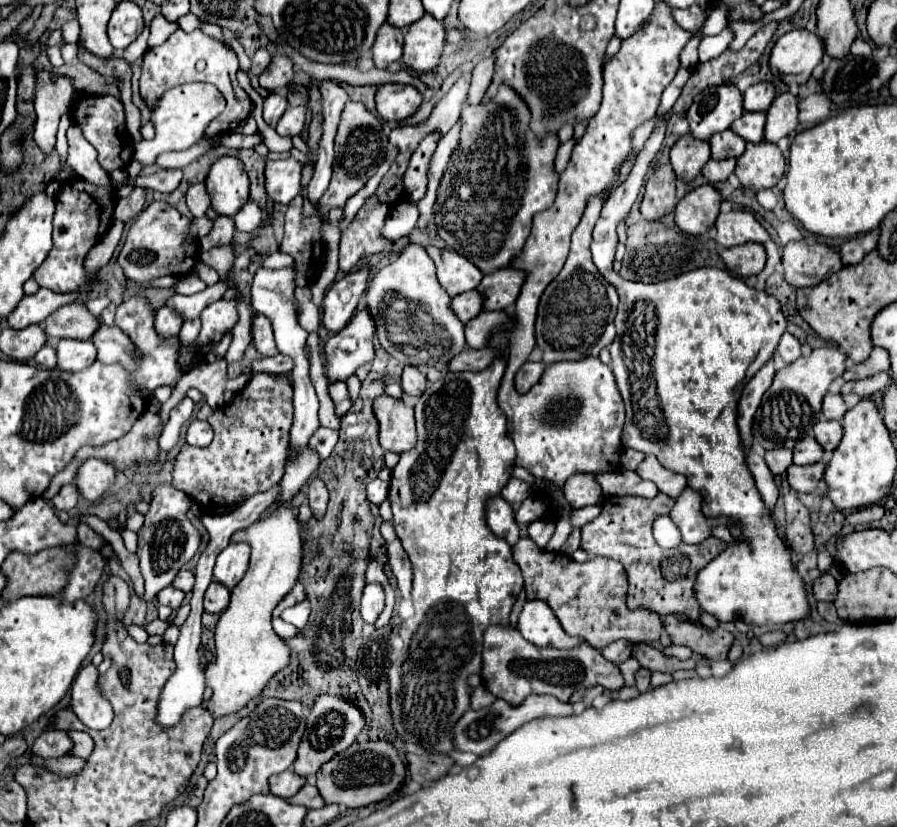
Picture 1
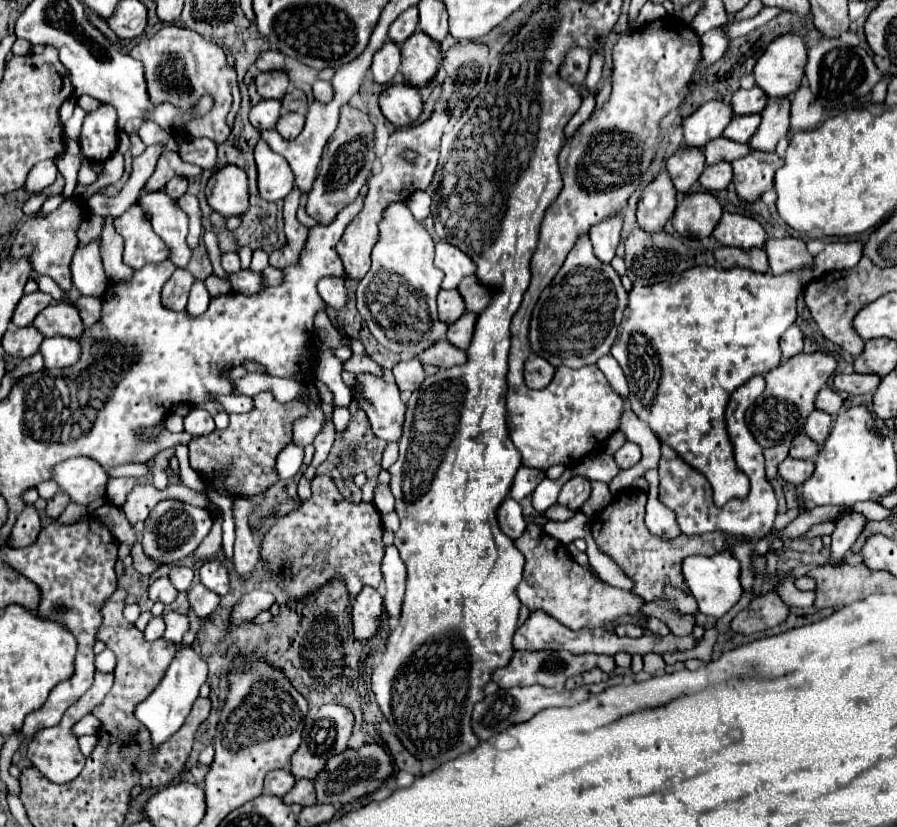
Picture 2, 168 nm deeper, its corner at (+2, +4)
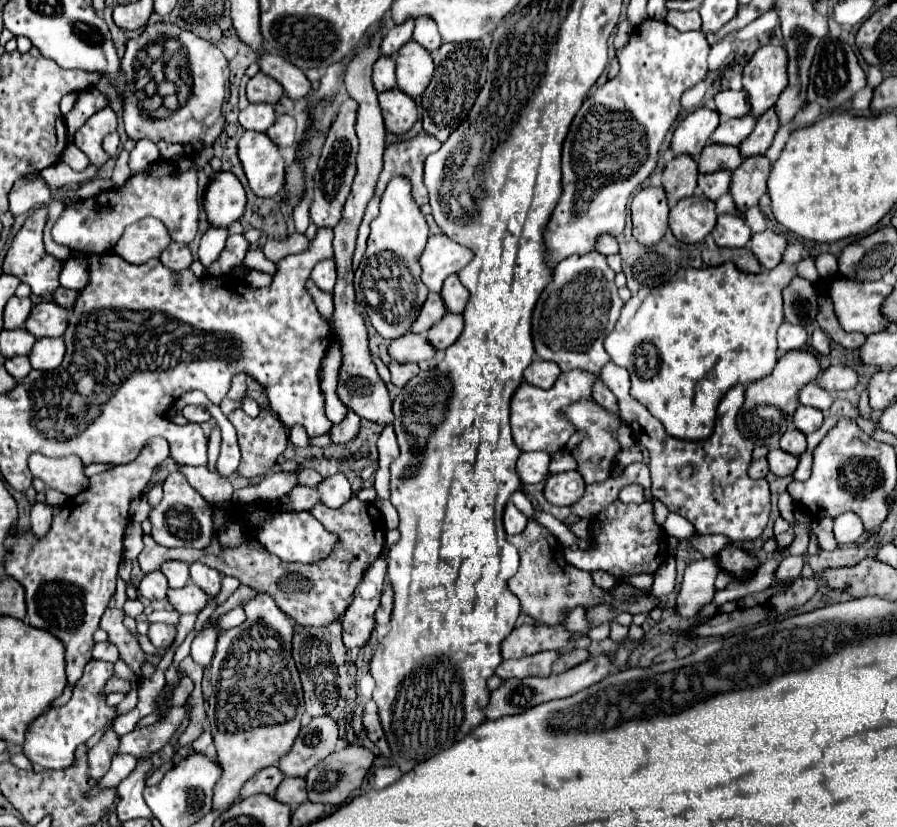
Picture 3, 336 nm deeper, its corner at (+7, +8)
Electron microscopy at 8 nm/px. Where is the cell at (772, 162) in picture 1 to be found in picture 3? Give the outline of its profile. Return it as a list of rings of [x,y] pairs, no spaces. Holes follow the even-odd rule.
[[[751,156],[733,170],[731,194],[735,198],[737,210],[745,212],[751,206],[757,206],[759,198],[767,192],[767,176],[771,172],[771,160],[767,156]]]

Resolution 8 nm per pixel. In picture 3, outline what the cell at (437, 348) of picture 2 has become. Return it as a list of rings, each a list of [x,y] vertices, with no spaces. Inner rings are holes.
[[[407,332],[405,336],[389,342],[389,354],[397,362],[421,362],[431,360],[437,350],[431,346],[431,342],[427,342],[425,336]]]

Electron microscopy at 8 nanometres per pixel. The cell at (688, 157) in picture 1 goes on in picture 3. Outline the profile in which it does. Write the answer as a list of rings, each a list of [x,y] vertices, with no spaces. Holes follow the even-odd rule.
[[[675,156],[663,170],[663,188],[669,200],[681,200],[693,194],[697,186],[697,162],[693,156]]]

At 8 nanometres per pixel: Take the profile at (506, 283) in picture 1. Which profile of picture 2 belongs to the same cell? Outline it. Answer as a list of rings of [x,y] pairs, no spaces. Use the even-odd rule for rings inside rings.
[[[474,276],[464,278],[458,284],[458,292],[464,298],[466,310],[468,312],[474,312],[474,314],[480,314],[488,306],[488,300],[492,298],[492,292],[486,286],[480,286],[480,282],[476,282]]]

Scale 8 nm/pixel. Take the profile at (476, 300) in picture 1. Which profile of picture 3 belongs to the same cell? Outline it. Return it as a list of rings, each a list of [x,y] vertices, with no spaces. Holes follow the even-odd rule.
[[[429,294],[427,302],[423,304],[421,314],[419,314],[419,318],[415,320],[415,324],[413,324],[411,330],[417,332],[417,334],[427,334],[427,330],[429,330],[435,322],[439,322],[445,314],[447,314],[447,306],[443,306],[443,296],[441,296],[441,294]]]

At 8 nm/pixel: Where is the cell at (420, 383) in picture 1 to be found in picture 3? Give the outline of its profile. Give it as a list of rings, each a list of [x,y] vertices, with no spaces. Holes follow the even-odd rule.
[[[391,362],[389,370],[391,370],[391,382],[395,386],[405,386],[419,372],[419,366],[415,362],[407,362],[407,364]]]

